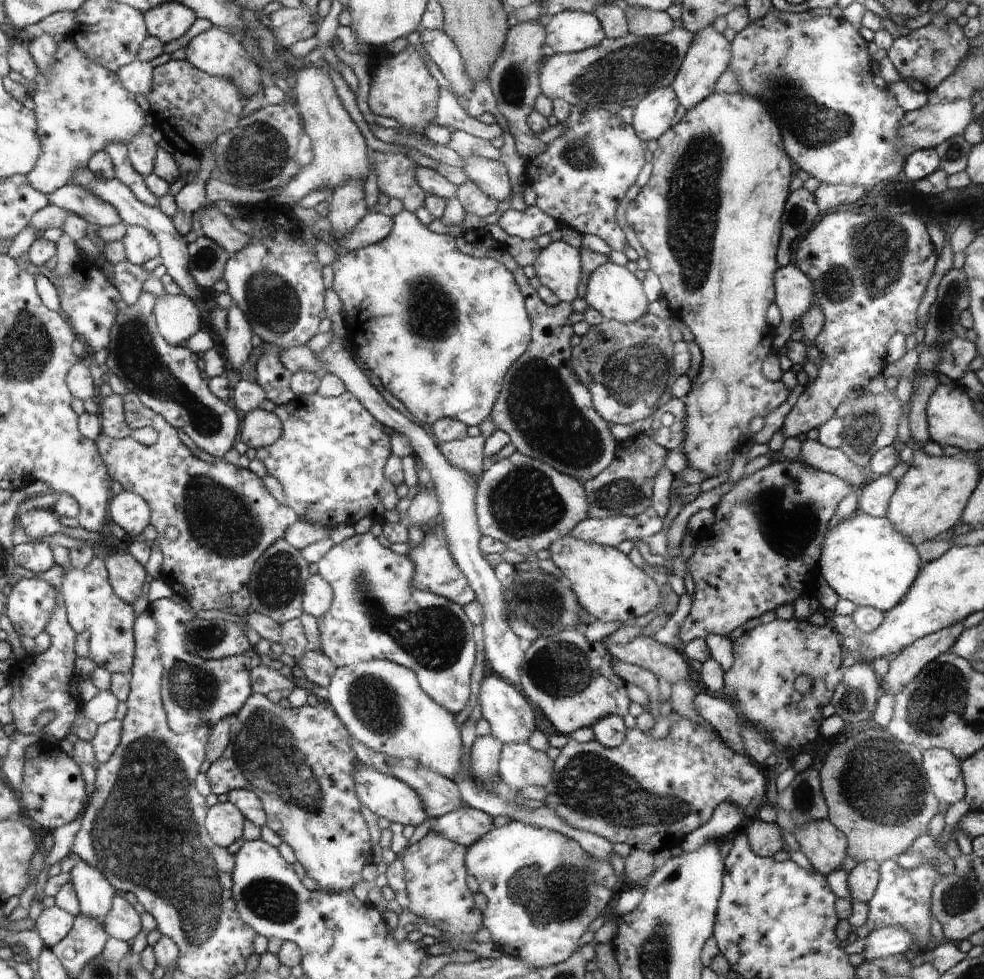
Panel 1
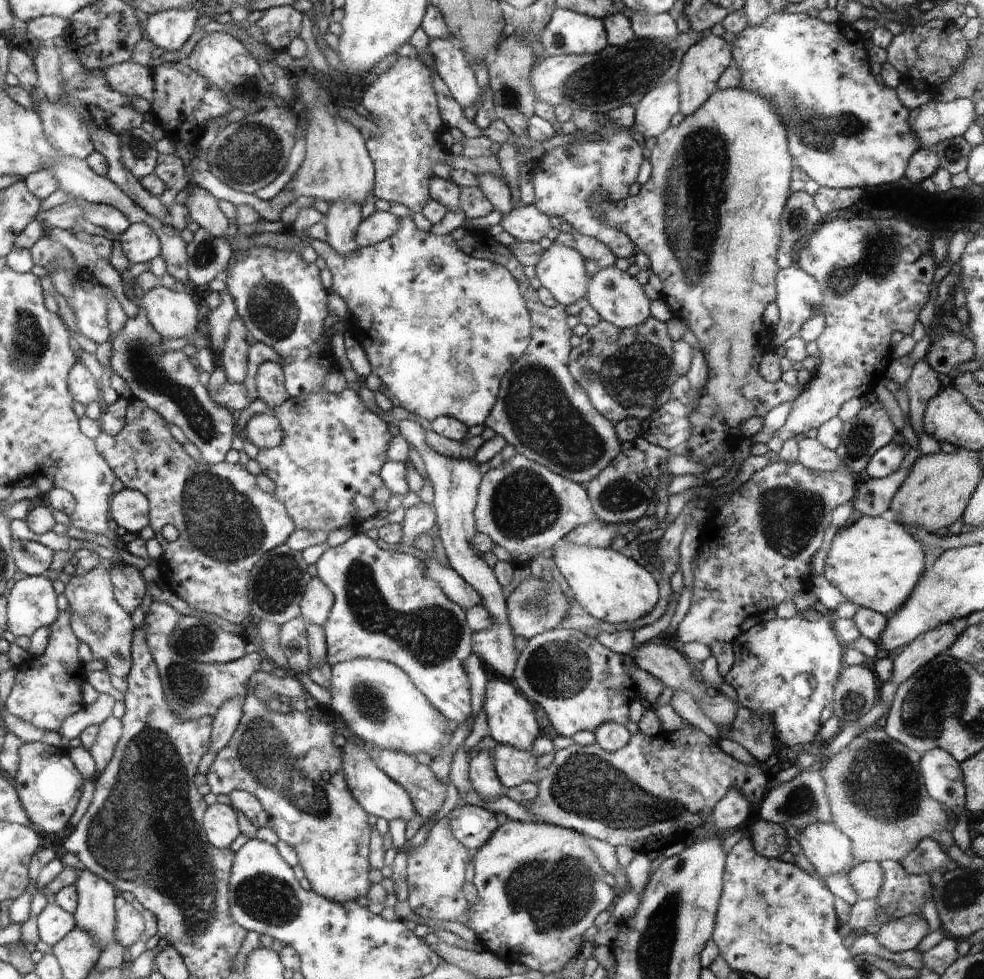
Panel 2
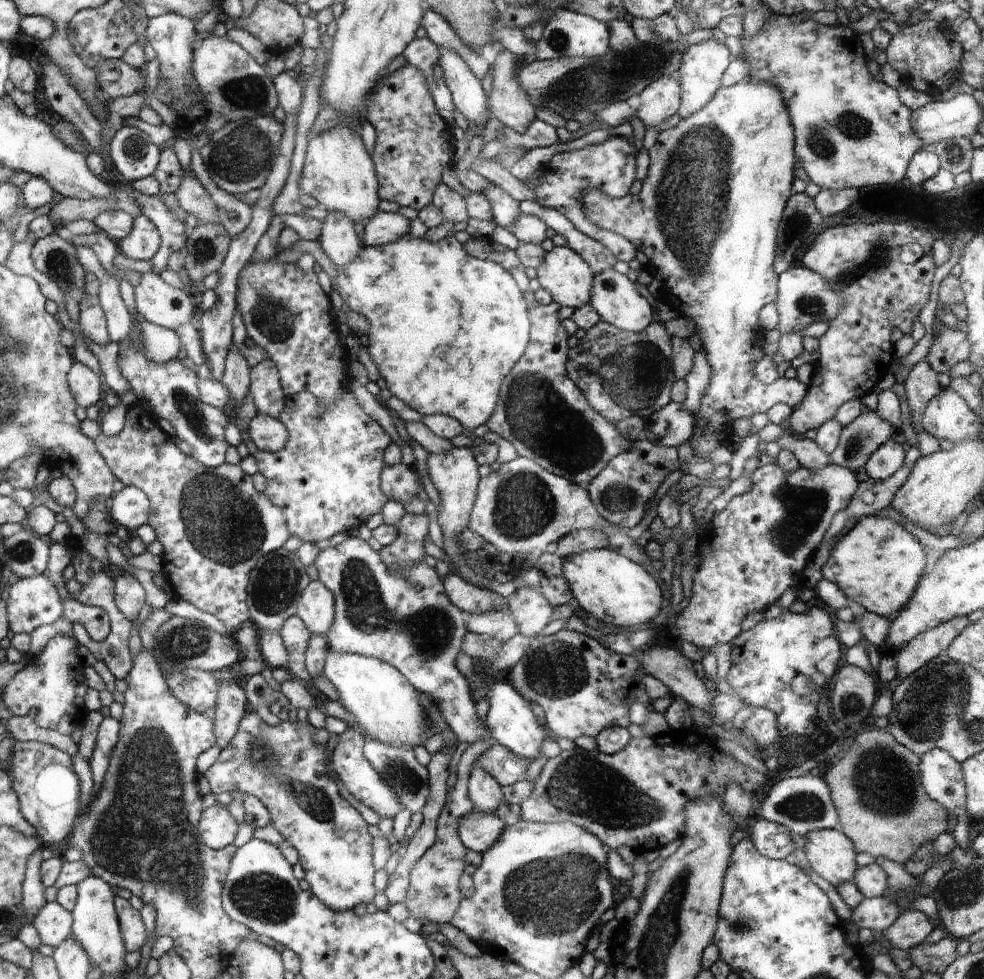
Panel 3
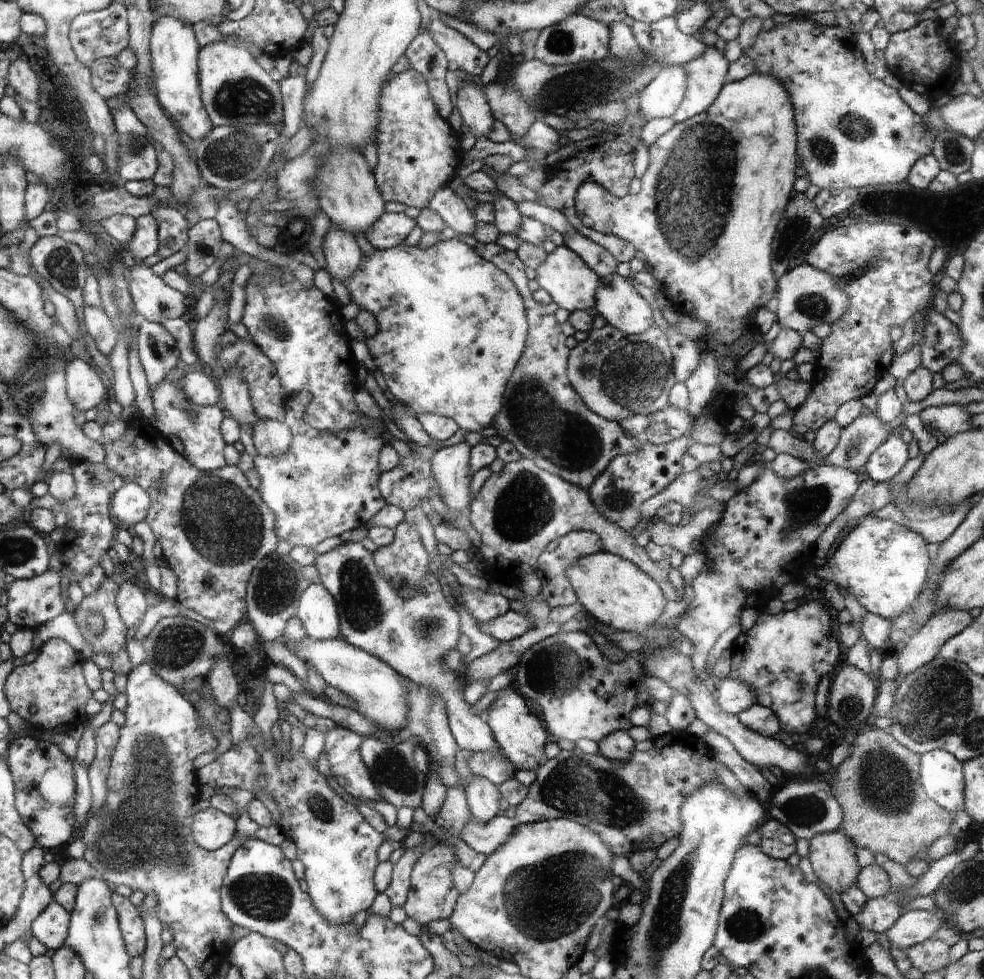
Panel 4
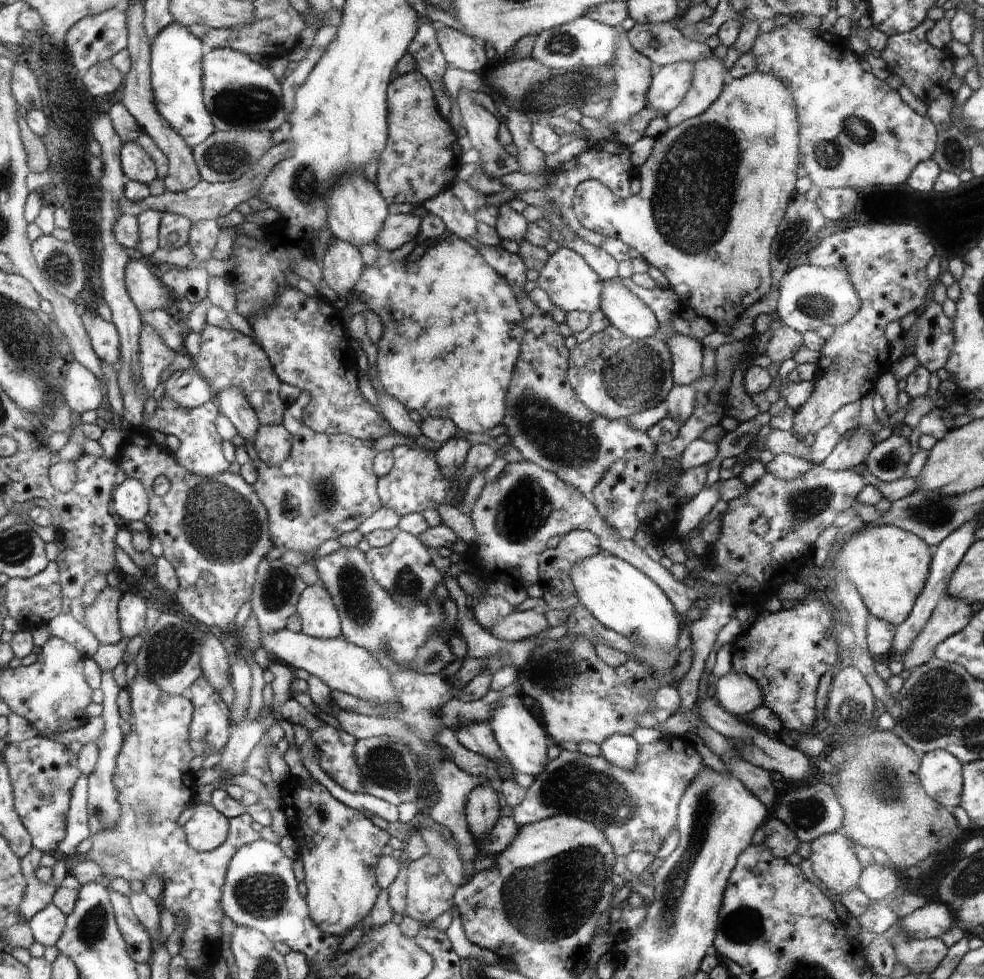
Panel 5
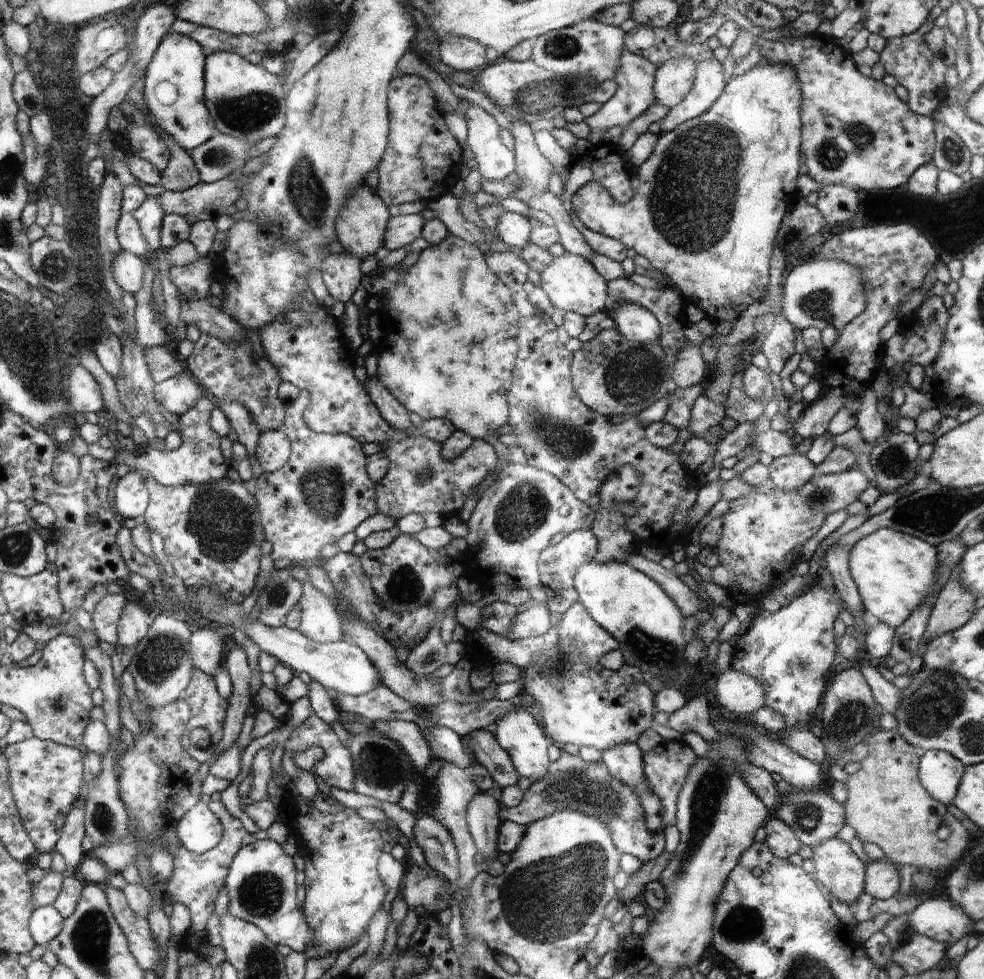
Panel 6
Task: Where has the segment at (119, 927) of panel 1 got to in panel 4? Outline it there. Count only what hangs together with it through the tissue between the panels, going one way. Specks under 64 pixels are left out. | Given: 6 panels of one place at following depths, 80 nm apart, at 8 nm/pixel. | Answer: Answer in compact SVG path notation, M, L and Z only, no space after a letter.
M117 893L113 894L113 904L116 906L117 915L120 917L121 932L125 937L125 944L128 947L129 955L142 956L146 948L146 937L144 936L145 924L139 910L136 910L128 897L123 897Z

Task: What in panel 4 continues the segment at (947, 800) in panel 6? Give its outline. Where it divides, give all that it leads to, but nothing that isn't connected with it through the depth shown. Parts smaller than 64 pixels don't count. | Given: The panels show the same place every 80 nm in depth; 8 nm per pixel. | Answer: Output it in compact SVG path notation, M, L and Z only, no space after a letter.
M934 749L921 755L921 785L936 804L952 816L965 810L963 763L949 752Z

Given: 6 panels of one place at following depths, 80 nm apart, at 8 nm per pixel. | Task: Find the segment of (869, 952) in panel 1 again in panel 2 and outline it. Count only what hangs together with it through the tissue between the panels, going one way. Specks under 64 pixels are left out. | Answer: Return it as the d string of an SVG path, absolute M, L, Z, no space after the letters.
M918 914L881 925L875 937L882 948L900 954L905 950L916 949L929 932L925 918Z

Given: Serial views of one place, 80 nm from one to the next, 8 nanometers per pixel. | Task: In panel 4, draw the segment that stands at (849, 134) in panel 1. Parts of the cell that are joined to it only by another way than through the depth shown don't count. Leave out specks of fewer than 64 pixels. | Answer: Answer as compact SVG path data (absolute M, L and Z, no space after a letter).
M802 16L781 25L774 25L769 30L761 30L756 40L743 50L746 56L749 56L754 63L756 73L771 76L778 79L780 84L786 88L786 92L790 94L793 101L793 108L798 110L798 128L802 128L802 148L798 148L798 152L802 152L802 166L806 168L812 184L816 184L818 188L828 188L828 190L842 190L842 188L862 188L874 186L874 184L896 184L896 182L906 182L909 172L915 166L921 156L926 156L933 152L935 136L933 132L924 124L923 118L913 109L909 107L891 86L886 86L884 82L876 80L874 76L870 76L864 68L864 58L862 52L856 47L855 29L842 29L841 27L820 25L812 19Z

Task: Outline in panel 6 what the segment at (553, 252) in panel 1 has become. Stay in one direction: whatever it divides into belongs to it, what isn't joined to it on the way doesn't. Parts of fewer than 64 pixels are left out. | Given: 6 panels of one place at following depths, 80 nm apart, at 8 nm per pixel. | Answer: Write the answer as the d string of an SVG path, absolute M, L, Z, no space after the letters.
M565 251L563 255L554 257L543 270L540 285L550 302L565 312L577 312L587 317L608 308L608 282L582 255Z

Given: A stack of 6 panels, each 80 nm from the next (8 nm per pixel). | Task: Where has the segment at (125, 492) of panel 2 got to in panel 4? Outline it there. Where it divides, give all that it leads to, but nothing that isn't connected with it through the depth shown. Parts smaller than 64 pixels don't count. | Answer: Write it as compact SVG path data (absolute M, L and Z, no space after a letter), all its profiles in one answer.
M125 482L124 486L114 493L112 512L119 520L121 527L132 531L132 527L142 522L148 515L148 506L152 506L149 493L134 482Z

